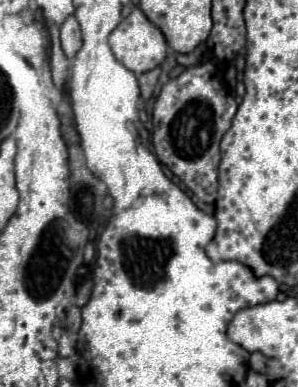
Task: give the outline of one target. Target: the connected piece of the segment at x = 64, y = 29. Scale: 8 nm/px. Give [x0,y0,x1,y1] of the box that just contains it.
[61,16,82,60]

